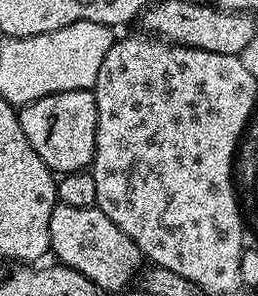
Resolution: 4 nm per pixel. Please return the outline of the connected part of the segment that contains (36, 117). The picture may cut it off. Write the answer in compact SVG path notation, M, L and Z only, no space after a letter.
M68 90L48 94L31 104L21 105L18 112L20 130L32 142L32 150L40 154L51 172L65 174L89 169L96 150L96 98L90 90Z

